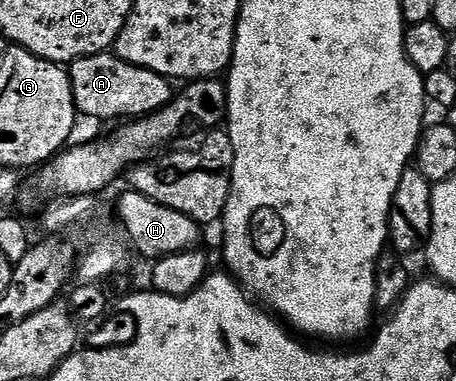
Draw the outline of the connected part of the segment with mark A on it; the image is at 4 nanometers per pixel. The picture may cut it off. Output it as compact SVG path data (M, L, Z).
M111 50L75 60L69 66L69 75L76 113L91 120L142 118L166 108L173 99L173 84L167 77L133 66Z

